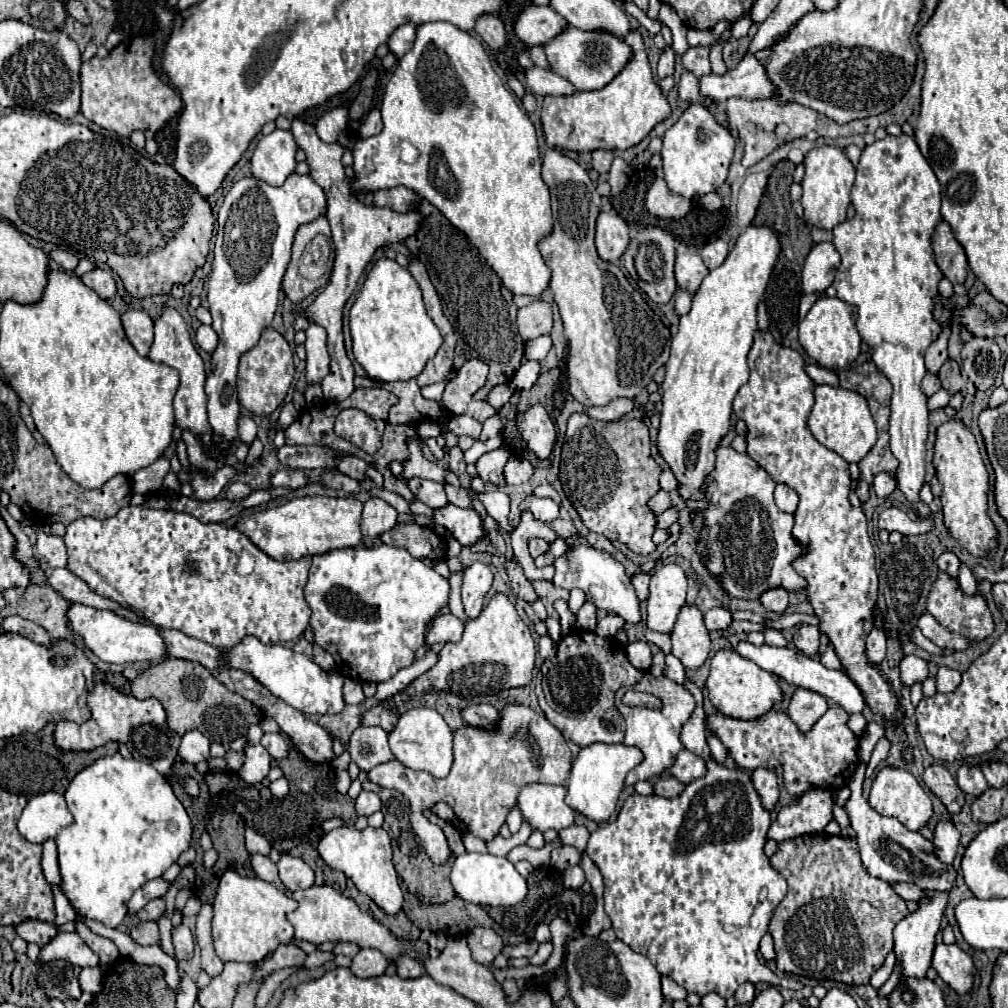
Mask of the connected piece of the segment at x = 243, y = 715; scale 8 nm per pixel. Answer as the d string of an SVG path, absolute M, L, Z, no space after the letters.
M169 658L139 674L131 684L131 694L139 700L157 698L167 710L169 728L173 728L177 734L197 728L211 742L221 742L223 746L229 746L233 740L245 736L251 722L259 724L263 720L263 712L255 704L227 690L205 666L179 658Z

